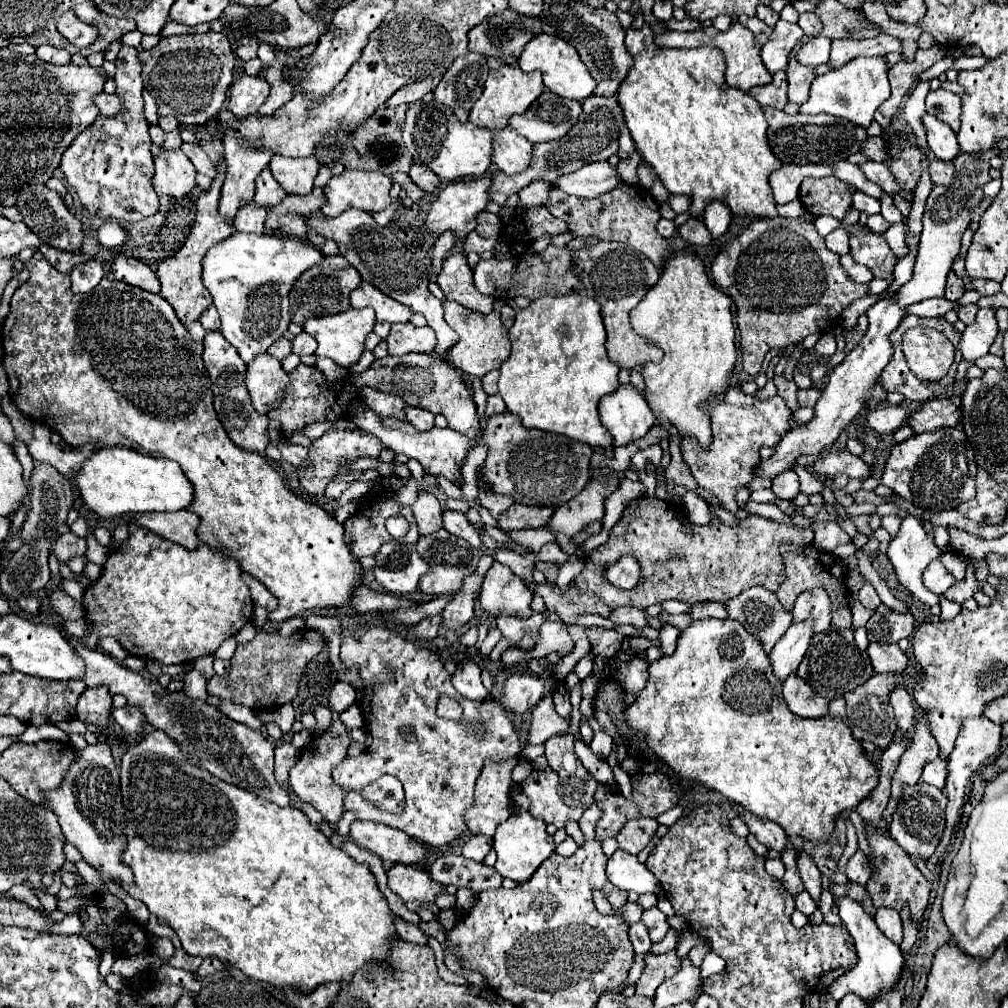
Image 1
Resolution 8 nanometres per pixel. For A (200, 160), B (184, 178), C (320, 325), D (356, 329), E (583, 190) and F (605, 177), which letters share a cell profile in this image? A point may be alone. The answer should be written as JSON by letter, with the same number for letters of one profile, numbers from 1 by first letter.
{"A":1,"B":2,"C":3,"D":3,"E":4,"F":4}

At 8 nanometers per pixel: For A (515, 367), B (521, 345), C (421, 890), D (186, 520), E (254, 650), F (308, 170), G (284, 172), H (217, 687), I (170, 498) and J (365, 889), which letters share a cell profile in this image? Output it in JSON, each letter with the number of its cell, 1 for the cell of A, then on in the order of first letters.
{"A":1,"B":1,"C":2,"D":3,"E":4,"F":5,"G":5,"H":4,"I":6,"J":7}

